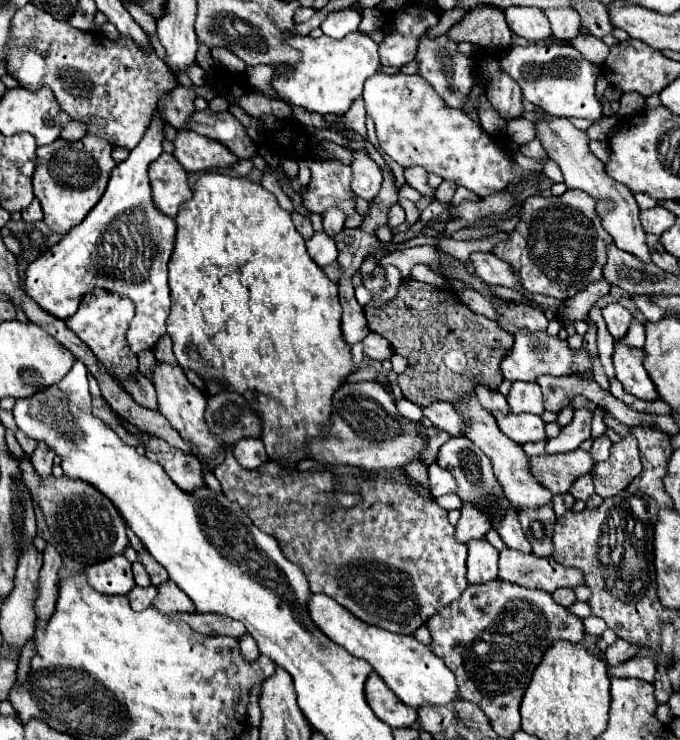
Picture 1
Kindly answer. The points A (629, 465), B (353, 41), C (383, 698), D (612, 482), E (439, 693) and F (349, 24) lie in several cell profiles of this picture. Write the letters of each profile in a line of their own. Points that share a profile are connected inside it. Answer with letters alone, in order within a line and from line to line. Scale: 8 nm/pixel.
A D
B
C
E
F

